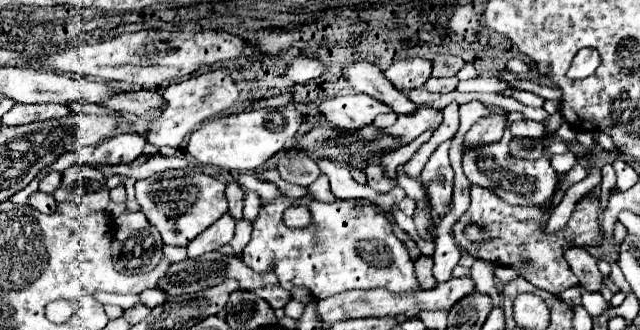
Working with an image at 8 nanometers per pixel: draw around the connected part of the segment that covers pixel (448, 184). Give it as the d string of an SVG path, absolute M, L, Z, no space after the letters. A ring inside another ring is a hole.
M451 139L441 143L433 151L433 155L429 157L427 165L423 167L419 175L419 183L435 215L445 213L451 199L451 191L453 191L453 169L449 163L449 147L451 147Z

